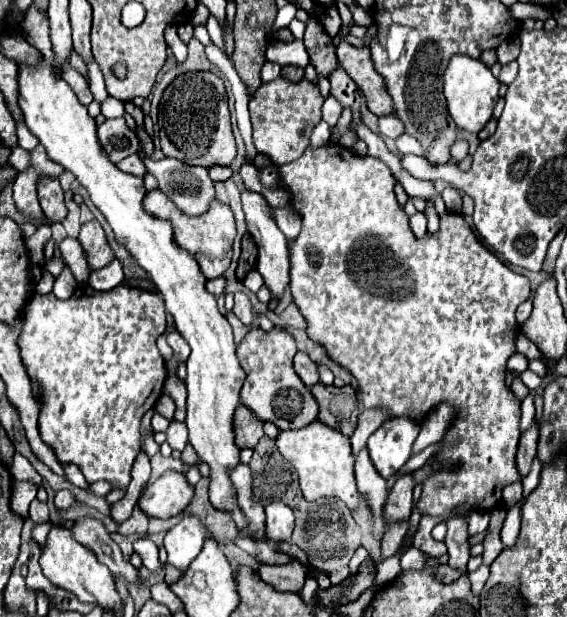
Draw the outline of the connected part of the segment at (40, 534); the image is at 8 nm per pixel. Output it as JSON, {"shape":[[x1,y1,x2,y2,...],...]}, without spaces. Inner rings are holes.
{"shape":[[51,522,37,524,37,526,35,526,35,530,33,530,33,538,35,538,35,542,39,544,39,548,41,548,41,550,43,550,43,546,45,546,45,540,47,540,49,530,51,530]]}

